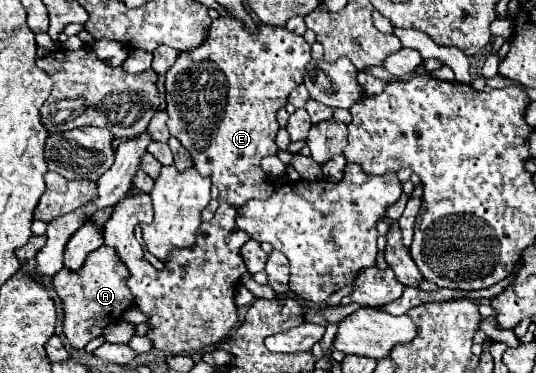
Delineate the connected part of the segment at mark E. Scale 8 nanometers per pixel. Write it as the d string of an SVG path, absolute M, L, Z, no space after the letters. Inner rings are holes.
M221 16L219 20L215 20L215 22L211 24L211 32L209 32L207 44L201 44L199 50L195 50L195 52L181 52L179 58L177 58L177 62L175 62L175 64L171 66L171 70L165 74L165 90L167 90L165 94L167 94L167 114L169 114L167 126L169 126L169 132L171 132L171 136L175 136L175 138L189 150L189 154L193 156L193 162L195 162L195 170L197 170L201 176L209 176L211 182L219 188L219 208L217 208L215 218L213 218L211 222L203 222L203 224L201 224L201 228L199 228L199 232L197 232L197 244L195 244L195 248L185 248L185 250L179 250L179 252L171 252L171 260L167 260L167 264L165 264L165 268L163 268L161 272L155 270L155 268L143 258L141 244L139 244L137 238L135 238L135 226L137 226L139 222L153 220L151 196L145 194L145 192L127 194L123 200L119 200L119 202L113 206L113 212L111 212L111 216L109 216L109 220L105 222L105 228L103 228L105 244L111 246L111 248L115 248L115 252L119 252L119 258L123 260L123 264L127 264L127 268L129 268L129 272L131 272L131 276L129 276L129 288L131 288L131 292L133 292L133 296L135 296L137 308L149 316L149 322L147 322L147 324L151 324L153 330L151 330L147 336L153 340L153 348L155 348L155 350L163 350L163 352L169 352L169 354L181 354L181 352L193 352L193 350L197 352L197 350L203 350L203 348L211 348L211 346L219 344L225 336L229 336L231 330L233 330L233 326L235 326L235 322L237 322L235 290L237 290L239 278L247 272L245 262L243 262L243 258L241 258L241 246L249 240L249 236L247 236L243 230L237 228L235 216L237 216L237 210L239 210L247 200L251 200L251 198L267 200L267 198L273 194L273 190L275 190L273 180L261 170L261 160L263 160L265 156L269 156L269 154L277 154L275 134L277 134L277 130L279 130L279 124L277 124L275 114L277 114L279 108L283 108L283 106L287 104L287 98L289 98L291 90L297 88L297 86L303 82L303 78L305 78L305 74L307 74L307 66L309 66L309 62L311 62L311 46L303 40L303 36L299 36L299 34L295 34L295 32L289 32L287 28L281 28L281 26L267 26L267 24L257 24L257 26L259 26L259 30L257 30L257 32L251 32L251 30L247 30L247 28L243 26L241 20L229 20L229 18L223 18L223 16Z

